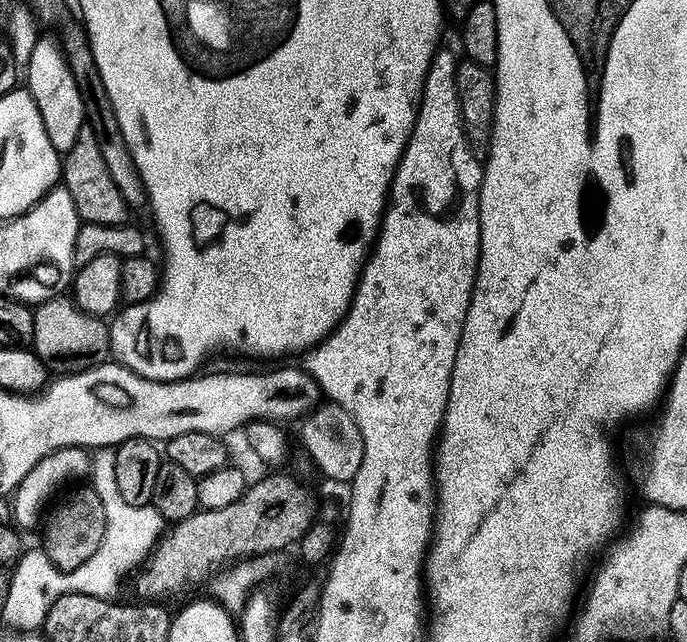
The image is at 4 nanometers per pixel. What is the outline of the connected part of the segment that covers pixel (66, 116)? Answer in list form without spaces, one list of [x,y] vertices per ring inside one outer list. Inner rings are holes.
[[[48,38],[37,39],[24,68],[26,68],[25,85],[39,108],[50,144],[63,156],[77,142],[78,134],[86,126],[86,119],[76,80],[72,76],[61,45]]]

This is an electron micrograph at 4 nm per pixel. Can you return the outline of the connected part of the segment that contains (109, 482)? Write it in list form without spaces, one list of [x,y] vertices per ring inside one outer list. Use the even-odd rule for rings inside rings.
[[[111,449],[95,451],[90,462],[90,480],[94,482],[92,490],[98,494],[104,510],[106,548],[102,552],[104,552],[104,556],[134,556],[134,552],[150,554],[163,533],[164,519],[153,506],[130,504],[122,498],[122,494],[118,493],[114,473],[115,465],[115,455]]]

